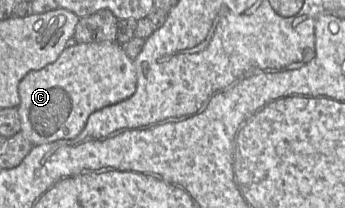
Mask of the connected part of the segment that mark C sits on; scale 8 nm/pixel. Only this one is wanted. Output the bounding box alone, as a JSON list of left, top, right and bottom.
[20,41,137,145]

